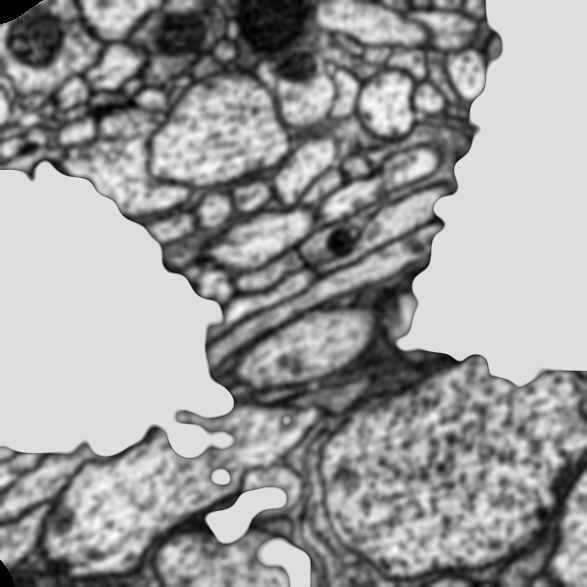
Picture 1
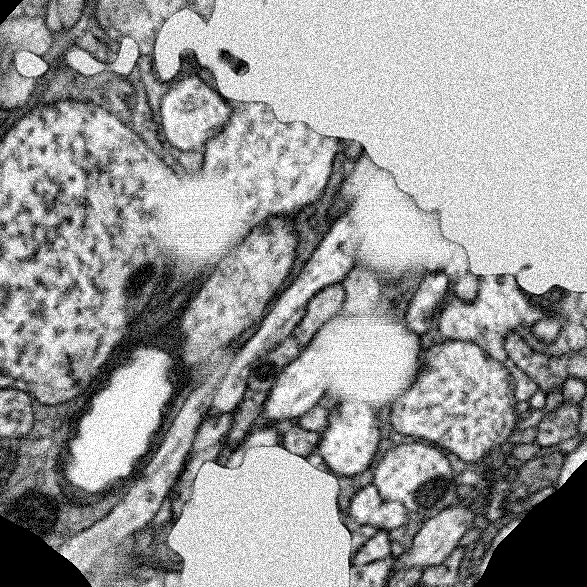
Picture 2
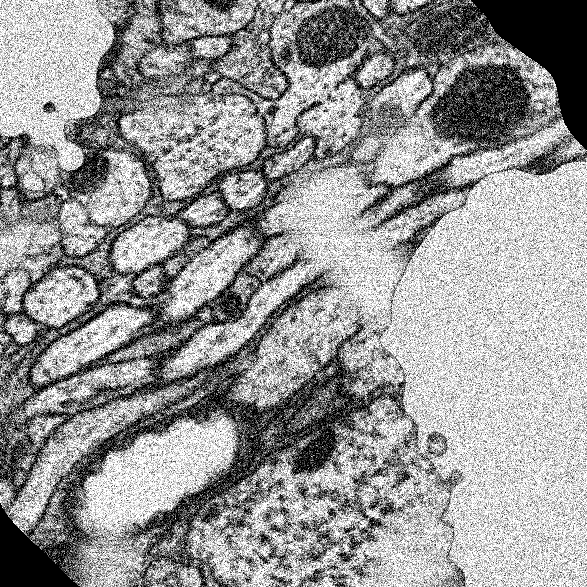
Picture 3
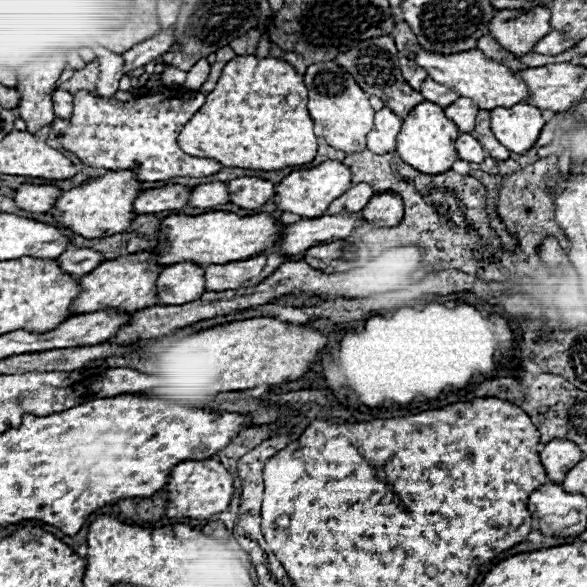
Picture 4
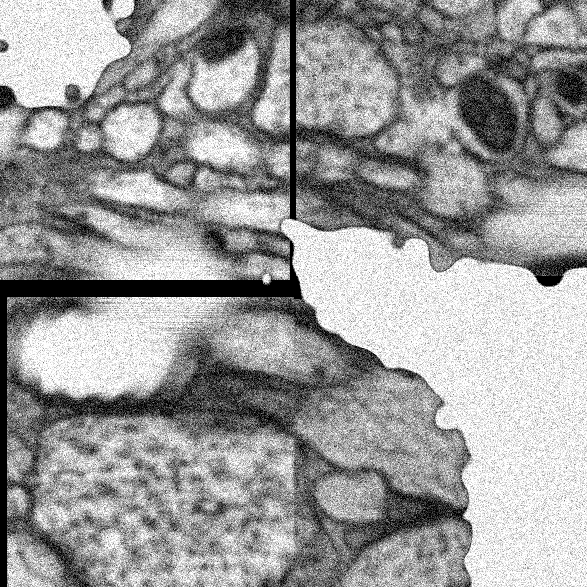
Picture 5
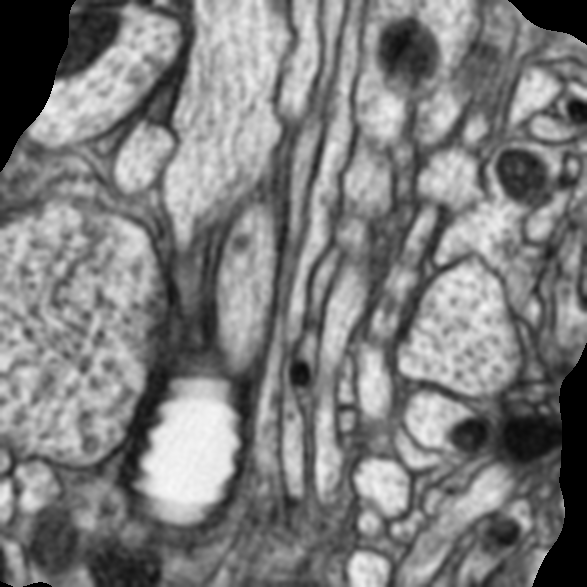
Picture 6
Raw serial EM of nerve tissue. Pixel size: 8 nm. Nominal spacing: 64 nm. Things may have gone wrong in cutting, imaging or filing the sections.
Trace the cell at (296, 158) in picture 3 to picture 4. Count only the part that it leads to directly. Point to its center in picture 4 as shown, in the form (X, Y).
(155, 201)

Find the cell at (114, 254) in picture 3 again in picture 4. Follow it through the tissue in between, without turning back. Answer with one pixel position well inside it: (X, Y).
(309, 193)

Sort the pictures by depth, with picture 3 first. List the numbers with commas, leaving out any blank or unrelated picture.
3, 2, 5, 6, 1, 4

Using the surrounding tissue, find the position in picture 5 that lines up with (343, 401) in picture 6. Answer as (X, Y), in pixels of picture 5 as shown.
(199, 182)

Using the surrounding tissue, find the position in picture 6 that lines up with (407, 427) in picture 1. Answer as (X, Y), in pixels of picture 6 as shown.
(116, 306)

